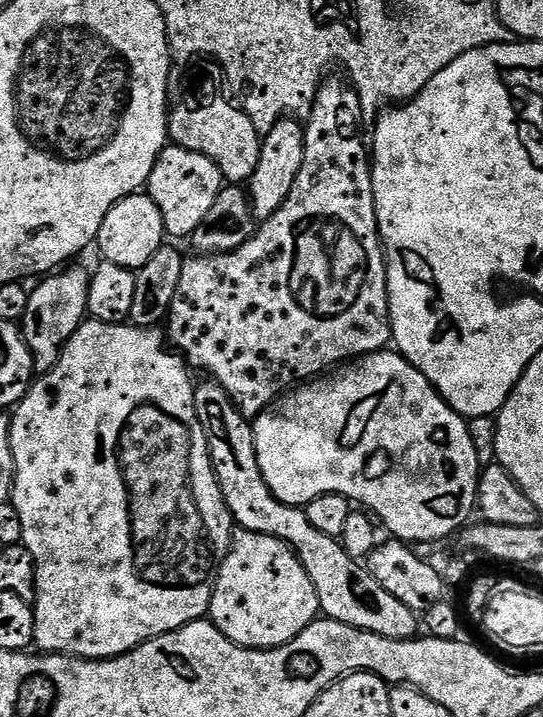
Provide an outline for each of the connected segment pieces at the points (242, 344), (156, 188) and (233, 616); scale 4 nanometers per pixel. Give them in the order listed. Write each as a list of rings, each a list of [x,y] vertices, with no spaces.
[[[325,75],[321,80],[312,112],[306,117],[304,165],[298,178],[294,178],[294,190],[290,190],[286,202],[282,202],[278,214],[263,221],[257,227],[256,233],[242,246],[238,246],[238,250],[189,255],[184,261],[182,279],[178,282],[174,302],[168,311],[166,336],[171,347],[183,356],[193,369],[201,368],[202,371],[209,372],[212,375],[209,377],[215,383],[223,386],[230,394],[230,398],[242,415],[249,418],[259,416],[273,400],[283,396],[293,386],[311,381],[345,362],[351,362],[361,356],[368,356],[371,352],[385,351],[392,340],[392,319],[388,305],[388,261],[384,258],[384,245],[380,243],[380,231],[376,221],[370,148],[366,143],[366,136],[364,140],[363,130],[360,129],[360,119],[365,119],[366,113],[360,105],[360,95],[356,93],[351,83],[343,75],[340,75],[341,77],[332,75]]]
[[[169,146],[158,158],[154,170],[150,174],[146,185],[146,195],[158,206],[164,219],[164,231],[169,237],[191,237],[198,226],[202,226],[202,218],[210,206],[214,206],[214,198],[218,198],[220,189],[225,187],[224,175],[218,170],[210,158],[185,148]]]
[[[240,530],[233,535],[232,545],[222,562],[212,595],[210,619],[219,632],[243,648],[281,648],[283,644],[298,638],[298,634],[302,634],[302,630],[306,630],[306,626],[313,624],[320,615],[314,582],[310,582],[310,574],[306,574],[302,562],[290,545],[257,532]]]

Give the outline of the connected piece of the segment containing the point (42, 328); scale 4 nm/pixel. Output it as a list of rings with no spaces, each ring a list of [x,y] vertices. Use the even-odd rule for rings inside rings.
[[[68,266],[63,270],[57,271],[55,274],[45,275],[37,283],[41,284],[36,289],[33,287],[28,294],[28,305],[26,306],[26,314],[22,321],[22,331],[26,346],[32,355],[32,367],[40,374],[54,370],[54,366],[58,362],[66,342],[70,342],[70,338],[80,329],[80,325],[84,323],[88,316],[88,281],[90,279],[90,272],[87,267],[85,269],[72,267],[76,266]]]

